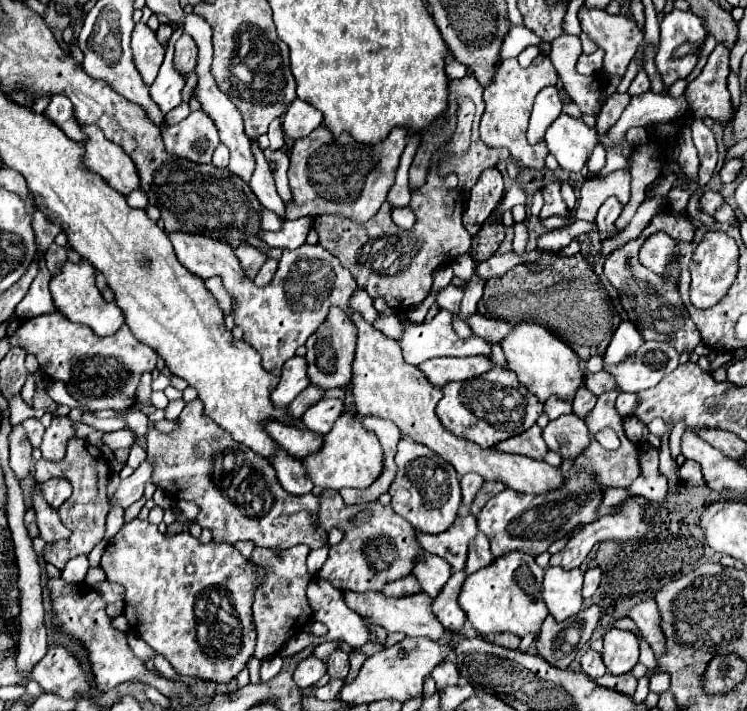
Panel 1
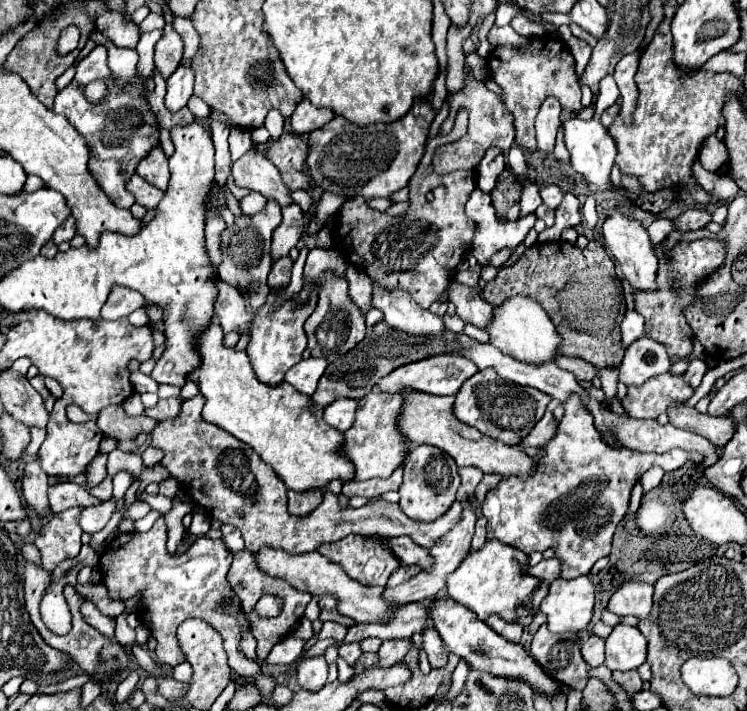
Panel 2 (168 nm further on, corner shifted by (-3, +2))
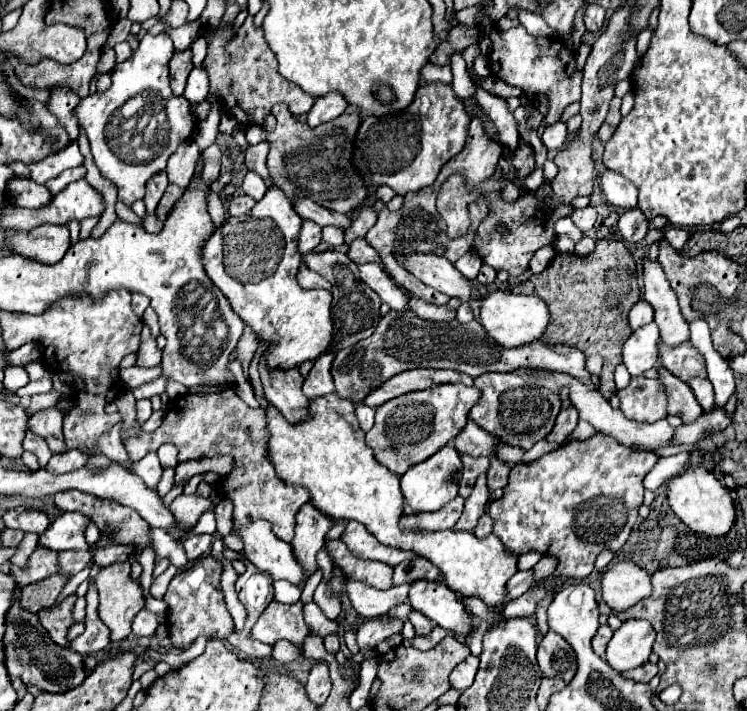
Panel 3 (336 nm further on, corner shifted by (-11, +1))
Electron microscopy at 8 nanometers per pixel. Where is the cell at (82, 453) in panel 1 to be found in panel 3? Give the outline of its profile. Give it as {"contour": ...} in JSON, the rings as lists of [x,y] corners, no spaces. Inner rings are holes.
{"contour":[[[37,548],[31,554],[31,560],[27,562],[25,568],[19,568],[19,566],[9,568],[9,574],[15,578],[19,588],[39,582],[39,580],[45,580],[57,572],[59,572],[59,566],[55,562],[55,552],[47,550],[47,548]]]}

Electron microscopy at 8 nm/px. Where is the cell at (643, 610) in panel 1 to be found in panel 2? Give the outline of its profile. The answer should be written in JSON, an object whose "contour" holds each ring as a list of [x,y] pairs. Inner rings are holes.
{"contour":[[[623,583],[609,599],[607,609],[617,615],[633,615],[637,619],[649,617],[653,609],[653,587],[647,583]]]}

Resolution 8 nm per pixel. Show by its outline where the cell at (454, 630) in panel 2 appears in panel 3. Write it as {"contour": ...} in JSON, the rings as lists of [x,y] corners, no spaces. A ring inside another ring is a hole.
{"contour":[[[415,580],[411,582],[409,604],[445,630],[467,634],[473,630],[473,620],[457,594],[443,582]]]}

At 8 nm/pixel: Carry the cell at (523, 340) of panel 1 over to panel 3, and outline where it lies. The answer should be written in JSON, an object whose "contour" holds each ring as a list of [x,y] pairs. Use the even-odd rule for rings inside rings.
{"contour":[[[491,288],[487,296],[481,302],[481,324],[487,330],[487,334],[499,342],[501,346],[515,348],[533,340],[539,340],[543,330],[549,322],[549,310],[545,302],[537,296],[525,296],[525,294],[513,294],[509,290]]]}

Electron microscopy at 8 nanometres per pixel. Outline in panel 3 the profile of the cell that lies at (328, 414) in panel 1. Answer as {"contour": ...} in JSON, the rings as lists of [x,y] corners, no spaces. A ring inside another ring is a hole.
{"contour":[[[357,404],[357,406],[355,406],[355,416],[357,416],[359,426],[361,426],[363,432],[371,430],[371,426],[373,426],[373,416],[375,416],[375,410],[373,410],[373,408],[369,408],[369,406],[365,406],[365,404]]]}

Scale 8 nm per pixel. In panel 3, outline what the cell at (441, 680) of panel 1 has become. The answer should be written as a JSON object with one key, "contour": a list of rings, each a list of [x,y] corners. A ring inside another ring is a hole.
{"contour":[[[411,610],[411,612],[409,612],[409,622],[415,626],[415,632],[417,632],[417,634],[429,634],[429,632],[433,630],[431,620],[429,620],[427,616],[423,616],[423,614],[419,614],[419,612],[415,612],[415,610]]]}

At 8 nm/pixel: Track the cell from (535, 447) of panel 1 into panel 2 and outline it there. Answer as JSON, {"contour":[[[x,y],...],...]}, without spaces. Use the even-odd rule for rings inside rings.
{"contour":[[[545,411],[545,417],[531,429],[531,433],[519,443],[523,449],[525,447],[545,447],[547,441],[557,433],[557,421],[551,411]]]}

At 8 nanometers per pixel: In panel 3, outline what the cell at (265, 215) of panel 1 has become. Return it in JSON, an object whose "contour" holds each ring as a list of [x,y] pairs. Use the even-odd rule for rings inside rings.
{"contour":[[[233,196],[229,200],[229,206],[227,206],[227,214],[229,216],[241,216],[241,214],[247,214],[247,210],[251,210],[255,206],[255,200],[251,196]]]}

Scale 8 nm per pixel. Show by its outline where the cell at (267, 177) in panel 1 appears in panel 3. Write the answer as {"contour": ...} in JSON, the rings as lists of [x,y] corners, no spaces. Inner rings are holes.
{"contour":[[[303,220],[303,228],[299,234],[299,252],[301,254],[311,252],[319,242],[321,242],[321,226],[317,226],[315,222]]]}

